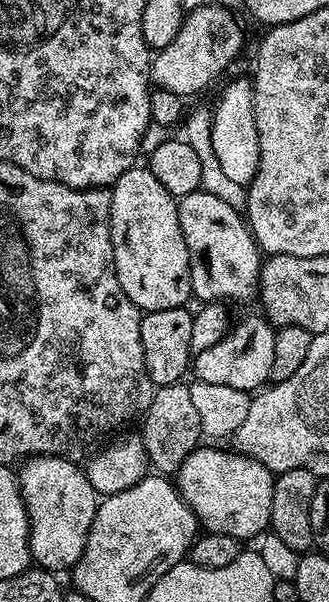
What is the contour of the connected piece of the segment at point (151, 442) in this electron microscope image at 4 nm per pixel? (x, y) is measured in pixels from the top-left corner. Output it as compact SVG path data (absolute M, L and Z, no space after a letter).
M186 383L170 384L164 388L156 387L155 397L149 410L143 413L141 439L147 451L147 463L156 473L175 474L189 458L189 454L200 447L203 431L201 417L193 407L193 399Z

